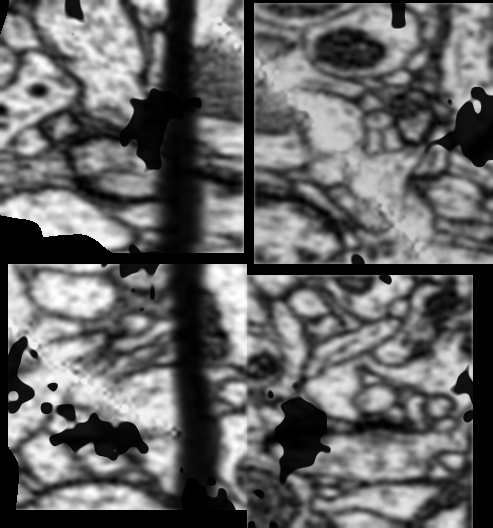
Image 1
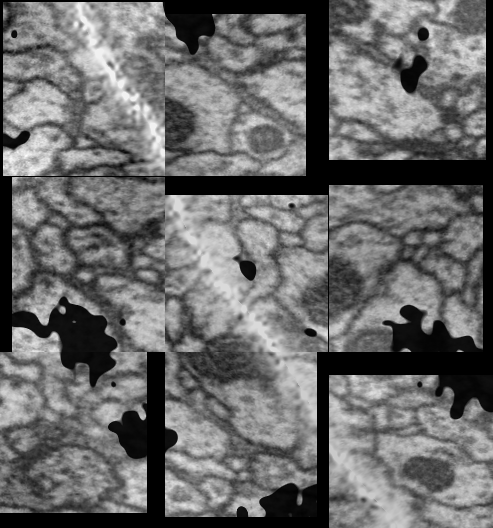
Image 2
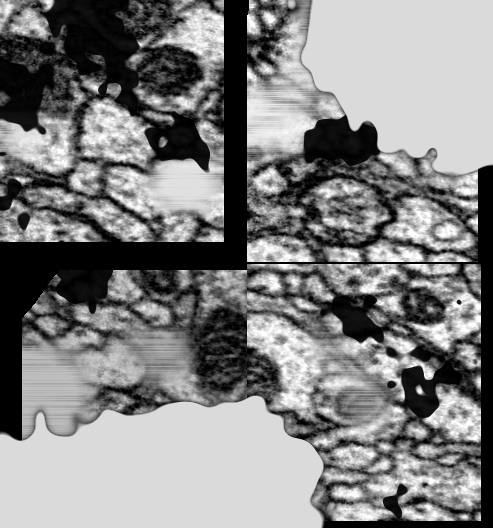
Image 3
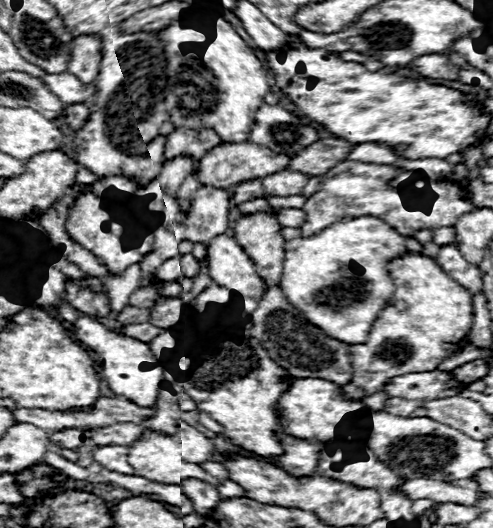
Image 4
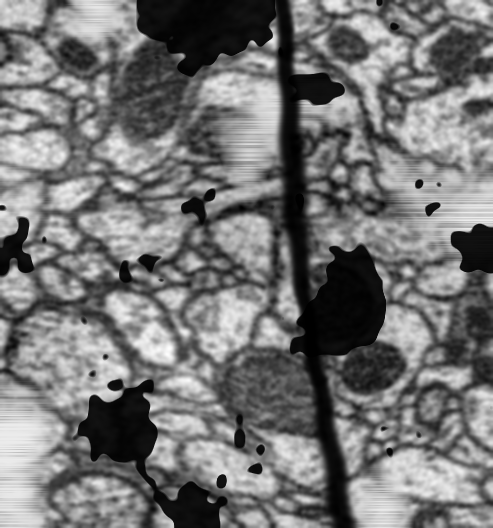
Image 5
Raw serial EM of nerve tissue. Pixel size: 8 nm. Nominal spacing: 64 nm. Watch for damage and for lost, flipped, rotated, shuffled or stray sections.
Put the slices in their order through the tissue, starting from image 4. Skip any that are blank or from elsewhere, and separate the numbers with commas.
4, 2, 3, 5, 1

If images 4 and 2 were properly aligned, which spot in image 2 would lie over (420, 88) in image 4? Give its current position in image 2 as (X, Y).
(379, 63)

